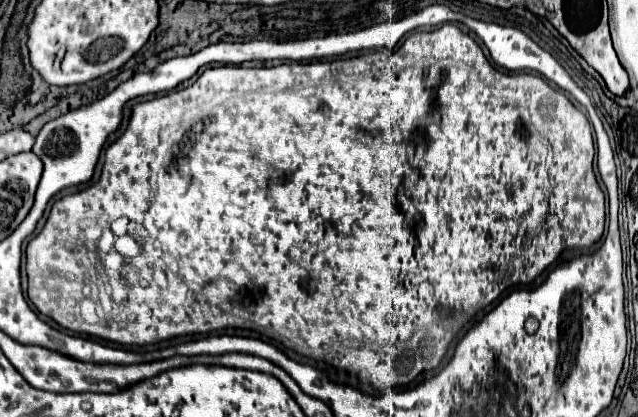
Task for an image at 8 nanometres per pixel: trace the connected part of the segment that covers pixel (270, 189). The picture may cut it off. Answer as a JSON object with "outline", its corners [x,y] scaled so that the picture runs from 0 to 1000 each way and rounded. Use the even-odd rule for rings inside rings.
{"outline":[[[696,58],[677,77],[649,77],[643,82],[627,115],[618,120],[583,120],[558,139],[530,139],[530,144],[514,144],[514,149],[458,149],[458,153],[439,153],[426,163],[386,163],[386,158],[342,158],[342,163],[323,163],[313,187],[279,221],[266,221],[257,230],[248,230],[232,245],[219,245],[207,259],[204,293],[194,312],[194,321],[179,336],[166,355],[166,388],[157,432],[129,460],[107,465],[85,484],[78,518],[72,528],[72,542],[66,556],[47,576],[41,595],[41,652],[44,652],[44,715],[50,729],[75,763],[91,772],[97,787],[107,787],[122,801],[160,811],[169,820],[182,820],[191,830],[235,830],[248,825],[266,811],[279,806],[298,806],[298,801],[326,801],[326,796],[342,796],[354,787],[376,787],[376,791],[395,791],[404,796],[423,815],[433,815],[445,825],[448,835],[467,844],[470,854],[489,859],[495,868],[511,868],[514,878],[527,882],[530,892],[545,892],[555,897],[564,916],[583,926],[592,940],[605,940],[611,930],[636,926],[649,916],[661,892],[674,892],[690,878],[693,859],[699,854],[705,820],[715,811],[721,787],[734,777],[752,743],[768,734],[774,719],[781,719],[790,700],[809,686],[828,686],[834,681],[862,633],[868,633],[884,600],[900,600],[900,595],[925,595],[931,590],[947,556],[950,525],[948,468],[944,465],[931,408],[928,408],[928,379],[931,379],[931,341],[928,341],[928,302],[922,283],[897,254],[897,245],[881,225],[881,218],[865,206],[859,206],[846,182],[837,177],[796,177],[796,173],[781,173],[768,158],[768,149],[759,139],[752,110],[727,82],[721,67],[712,58]],[[191,631],[210,631],[213,643],[208,652],[193,652]]]}

